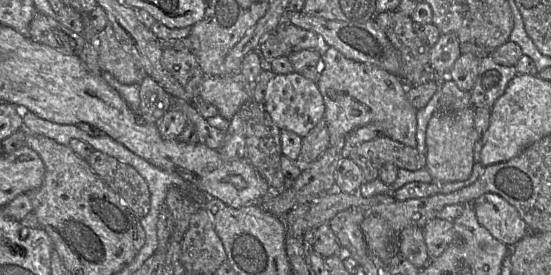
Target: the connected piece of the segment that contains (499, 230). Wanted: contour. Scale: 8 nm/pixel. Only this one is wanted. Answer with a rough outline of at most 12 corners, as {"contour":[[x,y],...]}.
{"contour":[[497,194],[472,205],[478,222],[508,247],[530,232]]}

